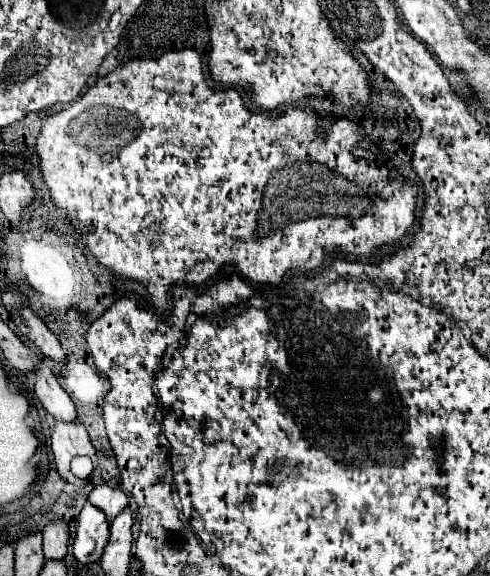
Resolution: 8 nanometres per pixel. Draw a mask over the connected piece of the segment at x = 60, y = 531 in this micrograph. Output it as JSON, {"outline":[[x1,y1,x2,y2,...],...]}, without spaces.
{"outline":[[65,520,51,522,43,532,45,560,63,560,69,552,69,528]]}

